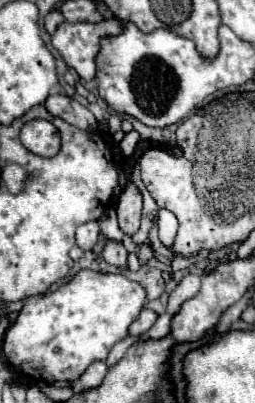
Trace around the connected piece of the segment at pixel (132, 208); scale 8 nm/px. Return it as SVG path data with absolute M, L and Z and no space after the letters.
M128 183L128 187L122 191L118 205L116 205L116 211L118 211L118 225L120 225L122 233L134 235L140 227L142 195L132 183Z

